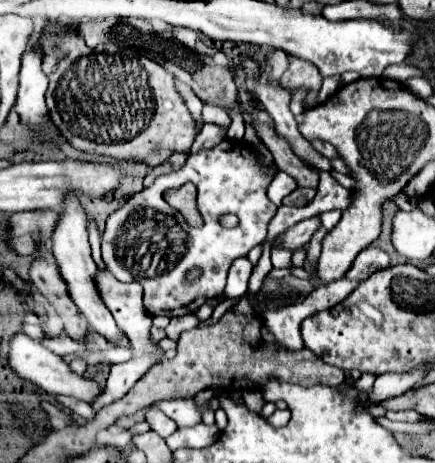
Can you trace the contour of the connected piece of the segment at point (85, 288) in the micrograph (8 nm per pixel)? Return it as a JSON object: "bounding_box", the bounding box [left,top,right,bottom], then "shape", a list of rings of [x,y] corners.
{"bounding_box":[52,194,130,348],"shape":[[[68,194],[68,198],[64,198],[64,206],[58,214],[60,214],[60,218],[58,218],[56,230],[52,234],[52,252],[54,252],[54,258],[58,262],[60,274],[68,284],[72,300],[76,302],[78,310],[86,316],[86,320],[88,320],[88,324],[94,332],[104,336],[116,348],[130,348],[130,340],[116,326],[116,320],[112,318],[110,310],[104,306],[104,302],[100,300],[100,296],[96,292],[96,284],[94,284],[96,264],[90,256],[90,242],[88,242],[88,230],[86,230],[86,212],[82,210],[78,198],[72,198],[72,194]]]}

